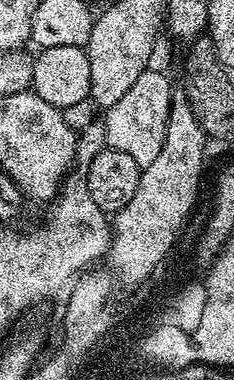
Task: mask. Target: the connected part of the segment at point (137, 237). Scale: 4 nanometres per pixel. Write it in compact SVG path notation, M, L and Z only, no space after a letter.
M182 90L172 91L167 133L161 154L157 154L157 158L153 158L153 162L149 162L140 171L133 198L129 198L126 207L113 216L115 229L111 232L109 259L114 264L119 264L120 272L123 272L127 280L139 280L155 264L155 260L171 242L183 213L190 208L195 181L205 176L205 172L199 168L202 131L202 126L189 106L187 95Z

